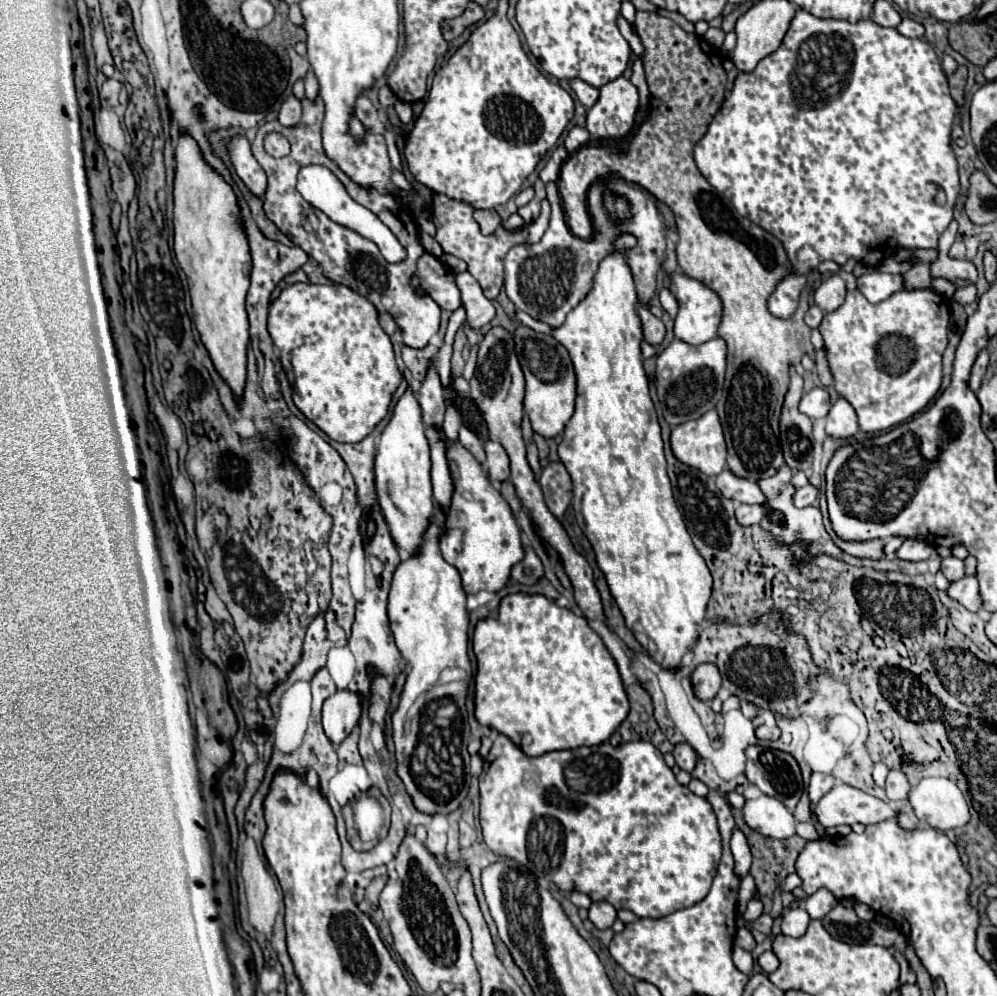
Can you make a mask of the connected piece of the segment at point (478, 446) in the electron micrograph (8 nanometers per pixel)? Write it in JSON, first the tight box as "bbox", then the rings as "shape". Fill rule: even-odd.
{"bbox":[459,425,485,463],"shape":[[[461,425],[459,429],[459,443],[479,461],[483,463],[485,461],[485,451],[483,451],[483,443],[479,441],[479,437],[475,433],[471,433],[465,425]]]}

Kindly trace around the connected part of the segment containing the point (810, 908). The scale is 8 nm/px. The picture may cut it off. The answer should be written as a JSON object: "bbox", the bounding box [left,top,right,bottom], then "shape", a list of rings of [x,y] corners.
{"bbox":[805,889,839,919],"shape":[[[819,889],[813,895],[807,897],[805,901],[805,909],[811,915],[811,919],[821,919],[825,917],[839,901],[835,899],[835,895],[829,889]]]}

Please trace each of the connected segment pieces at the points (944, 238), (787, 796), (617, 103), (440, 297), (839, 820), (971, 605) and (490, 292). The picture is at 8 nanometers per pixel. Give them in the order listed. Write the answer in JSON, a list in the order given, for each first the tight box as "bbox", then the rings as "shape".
[{"bbox":[931,219,977,287],"shape":[[[953,219],[939,239],[939,259],[931,265],[931,277],[943,277],[951,281],[955,287],[967,287],[977,281],[977,271],[973,271],[971,261],[957,261],[947,255],[947,249],[953,243],[955,233],[957,233],[957,221]]]},{"bbox":[745,745,803,811],"shape":[[[749,745],[745,755],[747,779],[765,795],[779,799],[789,811],[793,811],[803,793],[797,761],[789,753],[761,745]]]},{"bbox":[587,77,639,141],"shape":[[[617,77],[599,89],[599,99],[587,111],[587,131],[593,141],[629,139],[635,129],[635,113],[639,109],[637,87]]]},{"bbox":[411,253,461,311],"shape":[[[429,253],[417,259],[417,271],[411,277],[411,285],[419,295],[429,295],[445,311],[455,311],[461,305],[455,275]]]},{"bbox":[815,783,895,827],"shape":[[[841,783],[819,799],[815,815],[823,827],[837,827],[855,823],[879,823],[891,819],[895,811],[885,801]]]},{"bbox":[947,575,981,611],"shape":[[[965,575],[963,579],[953,581],[947,589],[947,595],[971,611],[977,611],[981,607],[979,605],[979,585],[975,577]]]},{"bbox":[431,195,551,299],"shape":[[[435,195],[433,197],[433,207],[431,207],[431,217],[433,217],[433,223],[437,227],[437,243],[443,247],[445,253],[451,253],[459,259],[463,259],[467,263],[467,271],[479,281],[481,289],[483,289],[483,295],[487,299],[497,299],[501,287],[503,287],[503,257],[507,255],[507,251],[515,245],[531,245],[531,243],[537,243],[543,233],[547,231],[549,227],[549,217],[551,217],[551,205],[547,199],[541,201],[541,215],[527,223],[525,227],[521,229],[515,229],[515,231],[505,231],[503,225],[489,237],[485,237],[481,231],[479,231],[479,225],[475,223],[473,219],[473,207],[463,203],[463,201],[455,201],[447,195]]]}]

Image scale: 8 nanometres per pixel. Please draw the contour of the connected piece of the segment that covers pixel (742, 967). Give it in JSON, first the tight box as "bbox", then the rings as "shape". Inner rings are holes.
{"bbox":[733,947,755,973],"shape":[[[735,947],[735,949],[733,949],[733,963],[735,963],[735,967],[737,967],[739,971],[751,973],[751,969],[753,969],[753,965],[755,965],[755,959],[751,957],[749,951],[745,951],[745,949],[741,949],[741,947]]]}

